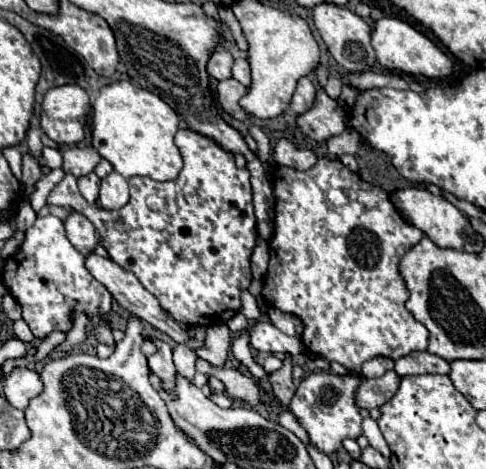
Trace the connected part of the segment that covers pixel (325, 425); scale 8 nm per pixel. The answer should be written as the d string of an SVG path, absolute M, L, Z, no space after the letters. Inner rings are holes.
M327 371L311 373L295 391L295 397L289 403L291 413L299 421L299 425L307 431L311 445L315 445L323 453L335 453L341 447L345 437L357 439L361 435L361 413L355 403L353 391L363 381L363 377L355 375L333 375Z

